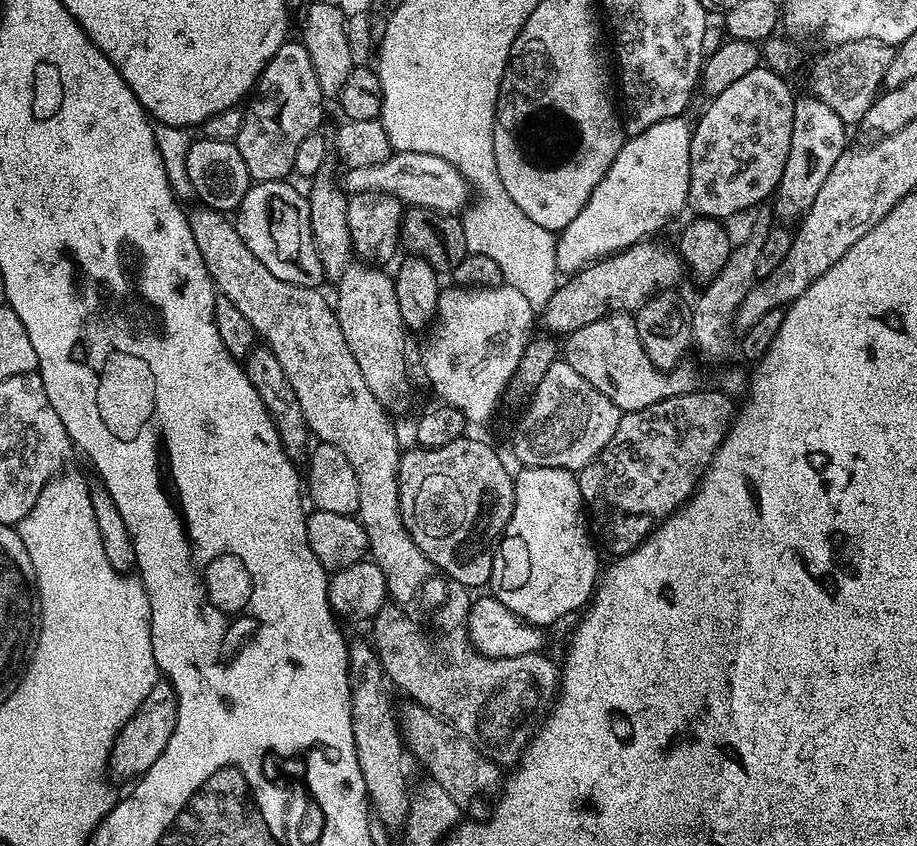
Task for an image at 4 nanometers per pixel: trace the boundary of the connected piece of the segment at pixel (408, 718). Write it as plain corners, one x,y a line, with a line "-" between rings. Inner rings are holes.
408,702
405,705
398,712
398,728
407,751
416,755
417,762
428,771
427,775
446,790
465,817
487,817
500,784
497,765
489,763
471,739
460,734
443,718
426,710
421,704

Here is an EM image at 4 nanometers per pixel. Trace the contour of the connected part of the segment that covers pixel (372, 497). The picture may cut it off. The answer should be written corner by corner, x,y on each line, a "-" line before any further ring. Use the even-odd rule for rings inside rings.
196,206
196,209
191,209
188,212
188,225
194,234
194,242
198,244
198,254
202,254
202,262
210,274
217,293
230,298
230,302
234,302
234,306
238,306
238,310
242,313
242,318
246,318
246,322
250,322
250,326
256,331
257,337
271,350
274,358
278,358
278,362
282,362
282,370
286,370
286,378
290,378
290,386
294,386
294,394
298,394
298,406
302,406
302,414
308,424
309,433
317,441
338,446
338,450
342,450
342,454
346,454
346,458
350,461
350,466
354,466
354,474
358,478
358,519
366,532
366,538
368,539
367,551
370,553
371,559
381,568
382,574
387,576
387,595
389,597
399,596
400,599
411,599
411,596
415,594
440,595
446,587
445,581
443,579
440,579
441,581
428,580
428,575
433,575
434,572
432,564
422,554
422,550
418,550
418,546
414,546
414,538
410,538
410,534
404,529
404,523
402,522
400,503
398,502
398,484
396,482
402,447
400,448
400,440
396,437
396,428
392,425
391,418
384,413
386,411
385,405
370,390
370,386
366,386
366,378
362,378
362,370
358,370
358,362
354,362
354,354
350,354
350,346
346,346
346,338
342,334
342,326
338,322
333,305
329,301
327,304
324,301
323,294
316,288
298,286
290,282
282,282
282,278
274,278
274,274
270,274
270,270
266,270
266,266
262,266
262,262
258,262
258,258
254,258
254,254
250,254
246,242
242,242
242,238
238,234
235,223
225,213
215,212
212,208

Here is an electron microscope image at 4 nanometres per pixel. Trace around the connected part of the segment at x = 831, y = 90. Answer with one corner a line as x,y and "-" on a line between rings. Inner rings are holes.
858,38
834,44
823,49
825,52
812,64
808,72
811,95
826,102
845,126
859,125
866,110
875,102
882,91
884,75
893,61
896,48
878,38

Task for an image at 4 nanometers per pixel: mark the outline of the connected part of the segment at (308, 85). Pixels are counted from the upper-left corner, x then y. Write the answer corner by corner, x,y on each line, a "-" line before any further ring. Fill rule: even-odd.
289,39
262,70
247,101
248,108
243,109
242,126
234,141
253,181
282,180
293,175
294,153
306,134
321,127
324,103
326,97
318,86
318,76
314,74
306,46
299,39

